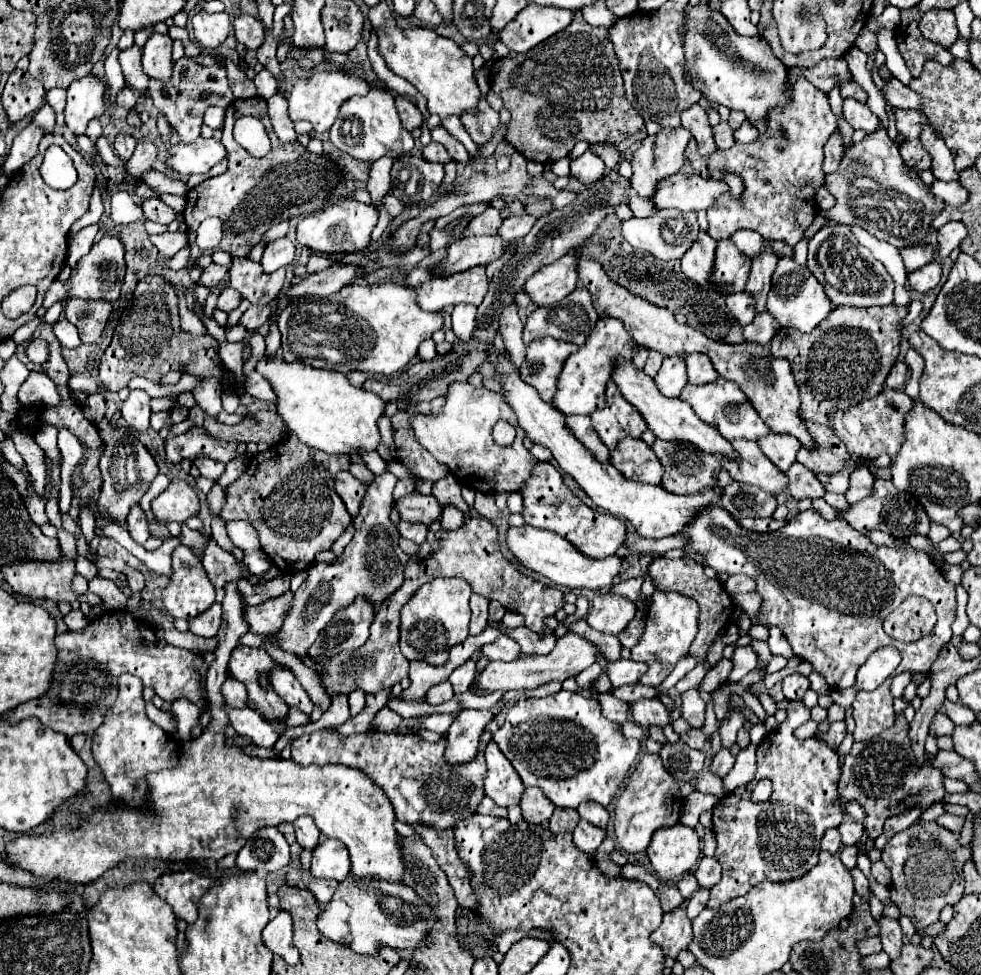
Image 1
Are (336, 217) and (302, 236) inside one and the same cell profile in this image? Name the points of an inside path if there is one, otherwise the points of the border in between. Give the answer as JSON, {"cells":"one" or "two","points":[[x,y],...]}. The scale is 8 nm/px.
{"cells":"one","points":[[319,228]]}

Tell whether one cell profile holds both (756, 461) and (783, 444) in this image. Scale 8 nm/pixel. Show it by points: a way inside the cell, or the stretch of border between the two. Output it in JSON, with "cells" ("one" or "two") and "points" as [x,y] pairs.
{"cells":"two","points":[[757,442],[758,448],[761,449],[763,455],[779,471],[784,472]]}

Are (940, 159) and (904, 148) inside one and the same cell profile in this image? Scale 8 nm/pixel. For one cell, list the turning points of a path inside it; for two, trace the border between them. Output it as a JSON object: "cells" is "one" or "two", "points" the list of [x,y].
{"cells":"two","points":[[919,138],[921,145],[924,146],[924,148],[927,150],[927,153],[929,153],[929,155],[931,156],[931,168]]}

